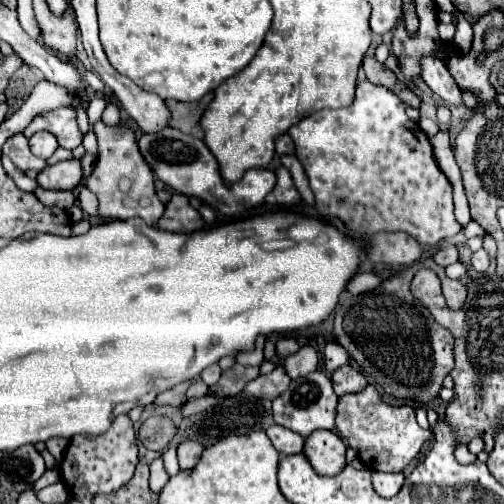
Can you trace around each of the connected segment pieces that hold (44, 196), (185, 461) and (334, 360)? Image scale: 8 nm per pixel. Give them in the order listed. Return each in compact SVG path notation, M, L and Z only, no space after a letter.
M37 188L35 196L45 206L57 206L57 208L63 208L63 210L69 210L77 200L75 194L69 192L69 190L43 190L43 188Z
M195 440L181 442L179 444L179 466L181 466L181 470L191 470L197 464L201 452L203 452L201 442L195 442Z
M329 340L325 344L325 352L323 352L323 358L325 358L325 368L329 372L335 372L335 368L343 366L349 362L349 354L343 350L341 344L337 344L335 340Z

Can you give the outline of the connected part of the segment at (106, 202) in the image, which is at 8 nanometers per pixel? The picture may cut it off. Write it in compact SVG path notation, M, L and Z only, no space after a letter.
M101 120L95 124L95 134L99 142L99 156L91 176L87 178L87 188L99 198L99 216L105 216L109 220L141 218L149 226L155 226L163 216L165 206L157 198L153 172L139 154L135 134L123 126L105 126Z

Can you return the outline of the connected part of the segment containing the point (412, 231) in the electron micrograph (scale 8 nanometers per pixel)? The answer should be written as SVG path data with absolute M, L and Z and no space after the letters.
M359 78L351 106L313 112L295 124L289 134L295 142L295 154L309 176L311 190L315 194L315 208L323 216L341 218L357 234L405 232L421 246L435 246L443 238L455 236L461 230L453 214L451 184L433 158L429 138L417 122L407 118L405 104L389 88L381 88Z

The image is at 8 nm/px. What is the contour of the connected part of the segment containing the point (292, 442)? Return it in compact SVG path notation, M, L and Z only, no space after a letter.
M279 424L271 426L267 430L267 436L281 454L299 454L303 450L303 442L305 442L303 436L297 432L291 432L287 428L281 428Z

